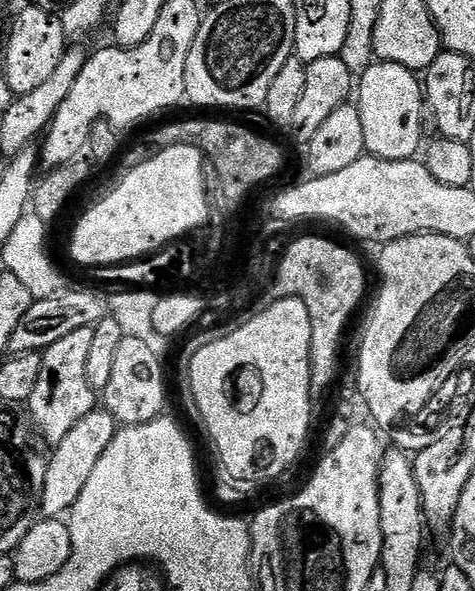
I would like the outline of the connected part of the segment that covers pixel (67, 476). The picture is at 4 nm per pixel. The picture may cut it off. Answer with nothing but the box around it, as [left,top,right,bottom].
[39,408,119,518]

